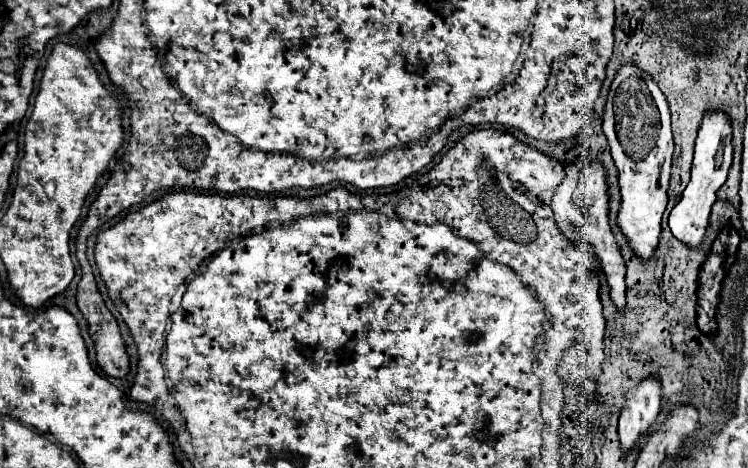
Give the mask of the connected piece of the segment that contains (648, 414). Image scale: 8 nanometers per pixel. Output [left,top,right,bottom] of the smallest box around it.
[618,376,660,452]

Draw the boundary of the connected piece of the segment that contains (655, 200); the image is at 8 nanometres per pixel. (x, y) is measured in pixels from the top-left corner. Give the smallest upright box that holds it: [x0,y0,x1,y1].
[602,64,672,258]

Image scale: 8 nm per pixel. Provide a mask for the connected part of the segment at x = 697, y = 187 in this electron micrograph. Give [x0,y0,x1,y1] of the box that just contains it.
[670,108,732,246]

